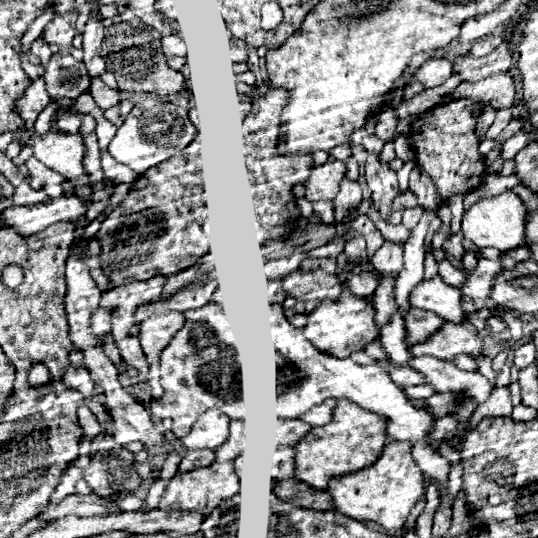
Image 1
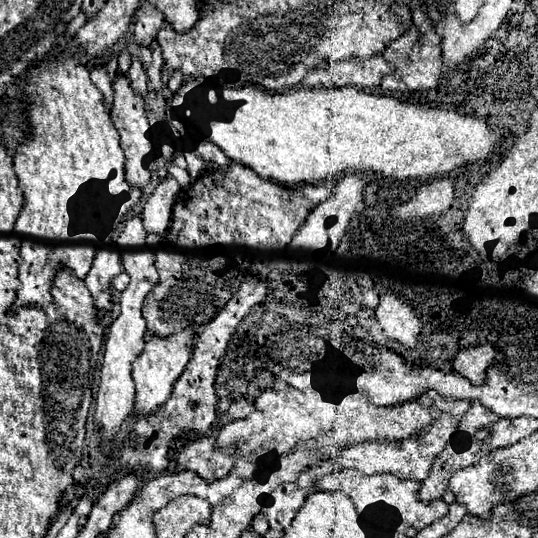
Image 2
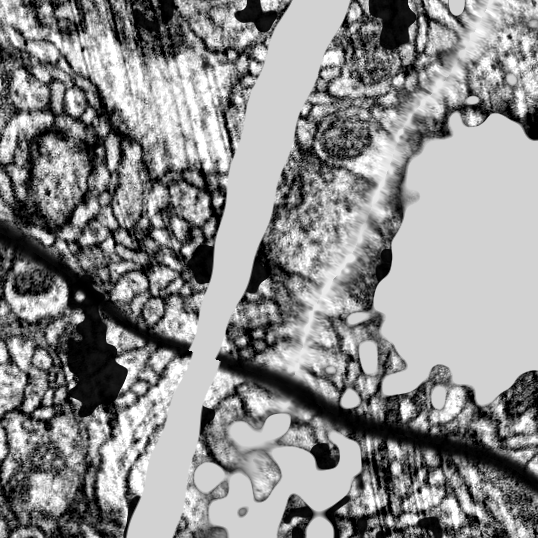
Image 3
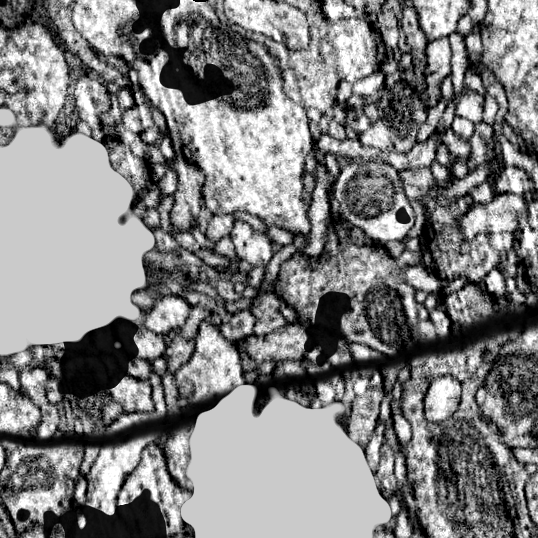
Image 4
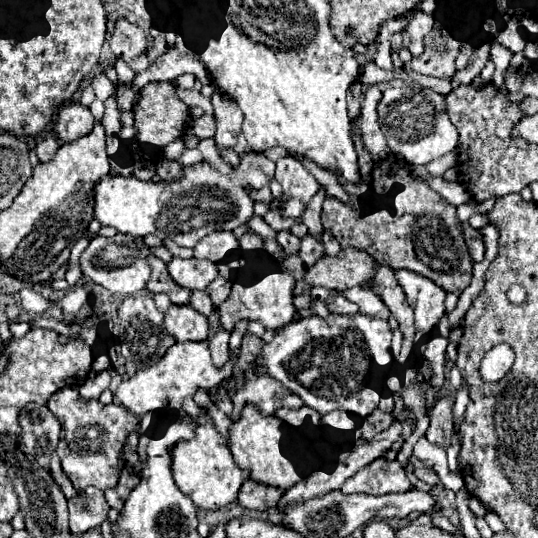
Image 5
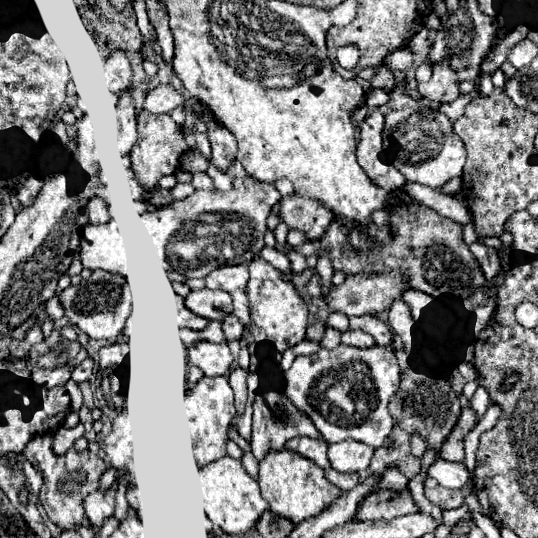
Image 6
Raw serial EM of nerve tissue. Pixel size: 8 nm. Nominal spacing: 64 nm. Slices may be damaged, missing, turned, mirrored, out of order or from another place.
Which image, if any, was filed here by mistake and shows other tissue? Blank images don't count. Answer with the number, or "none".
2

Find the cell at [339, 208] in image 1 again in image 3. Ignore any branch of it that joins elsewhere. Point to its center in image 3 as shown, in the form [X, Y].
[160, 222]

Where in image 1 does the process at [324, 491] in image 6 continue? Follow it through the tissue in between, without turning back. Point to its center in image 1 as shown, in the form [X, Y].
[352, 444]

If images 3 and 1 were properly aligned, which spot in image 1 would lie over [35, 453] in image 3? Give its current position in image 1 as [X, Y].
[519, 457]

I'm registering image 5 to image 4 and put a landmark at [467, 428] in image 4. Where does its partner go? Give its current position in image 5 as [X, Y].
[524, 391]

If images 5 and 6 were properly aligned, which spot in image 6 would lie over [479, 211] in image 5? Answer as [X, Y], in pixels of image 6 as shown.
[487, 229]

